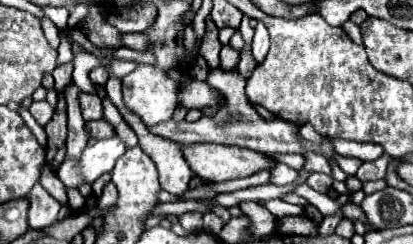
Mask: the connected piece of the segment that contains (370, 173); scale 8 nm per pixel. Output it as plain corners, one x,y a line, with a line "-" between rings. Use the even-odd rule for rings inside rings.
380,156
378,160
374,160
374,162
364,162
360,168
358,168
358,172
356,172
356,176
362,180
362,182
366,182
366,180
384,180
386,178
386,166
388,166
388,162
390,162
390,156

